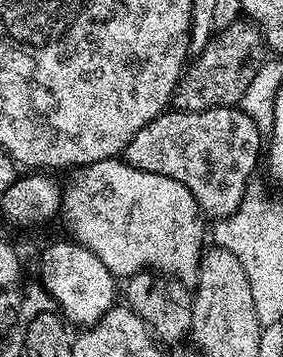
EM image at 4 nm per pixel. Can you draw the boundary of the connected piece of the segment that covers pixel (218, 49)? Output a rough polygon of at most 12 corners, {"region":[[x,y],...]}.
{"region":[[246,18],[214,32],[170,101],[178,112],[239,105],[265,62]]}

